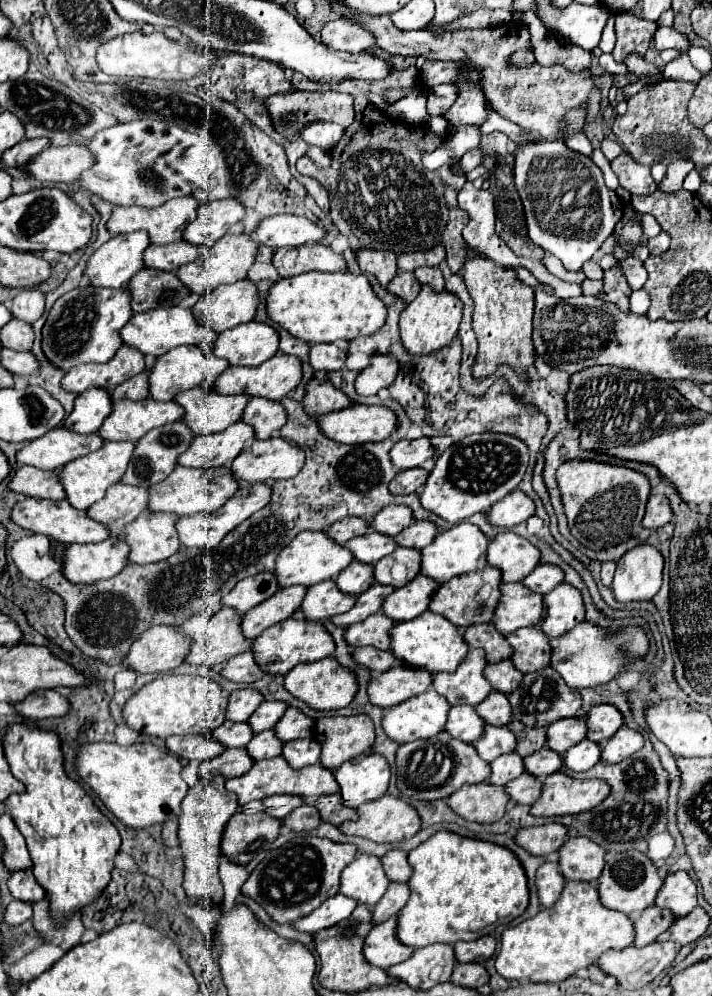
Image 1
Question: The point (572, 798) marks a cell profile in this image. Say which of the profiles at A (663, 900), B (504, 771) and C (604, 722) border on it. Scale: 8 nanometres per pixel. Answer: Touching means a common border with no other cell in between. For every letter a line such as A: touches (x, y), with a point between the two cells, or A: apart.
A: apart
B: apart
C: apart

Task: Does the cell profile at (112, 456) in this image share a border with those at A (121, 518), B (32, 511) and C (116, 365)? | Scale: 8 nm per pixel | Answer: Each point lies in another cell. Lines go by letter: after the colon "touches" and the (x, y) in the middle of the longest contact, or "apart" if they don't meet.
A: touches (104, 495)
B: touches (73, 506)
C: apart

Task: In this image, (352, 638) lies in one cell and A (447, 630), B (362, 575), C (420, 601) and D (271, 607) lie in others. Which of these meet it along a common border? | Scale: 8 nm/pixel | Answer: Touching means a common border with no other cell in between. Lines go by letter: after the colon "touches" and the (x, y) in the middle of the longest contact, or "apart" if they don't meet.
A: touches (389, 635)
B: apart
C: touches (388, 616)
D: apart

